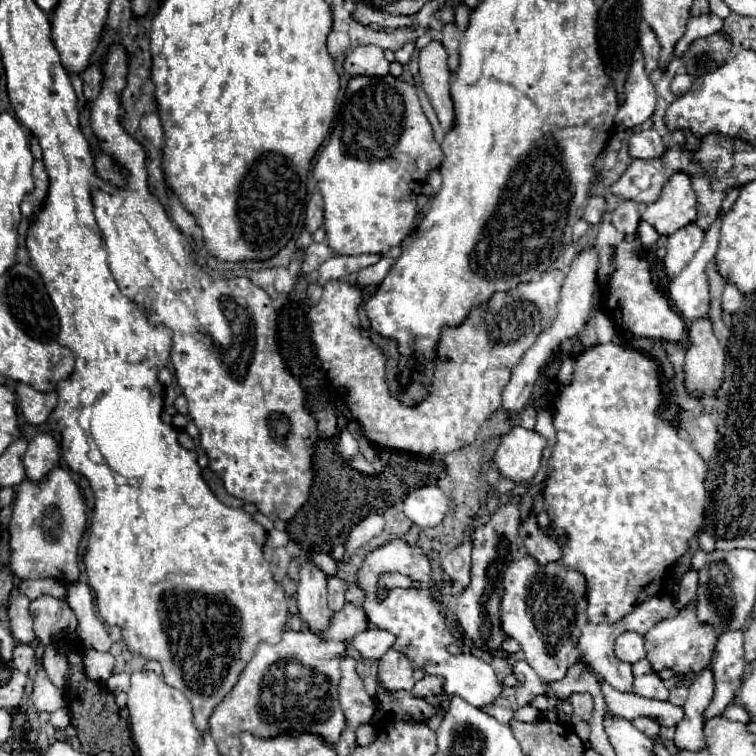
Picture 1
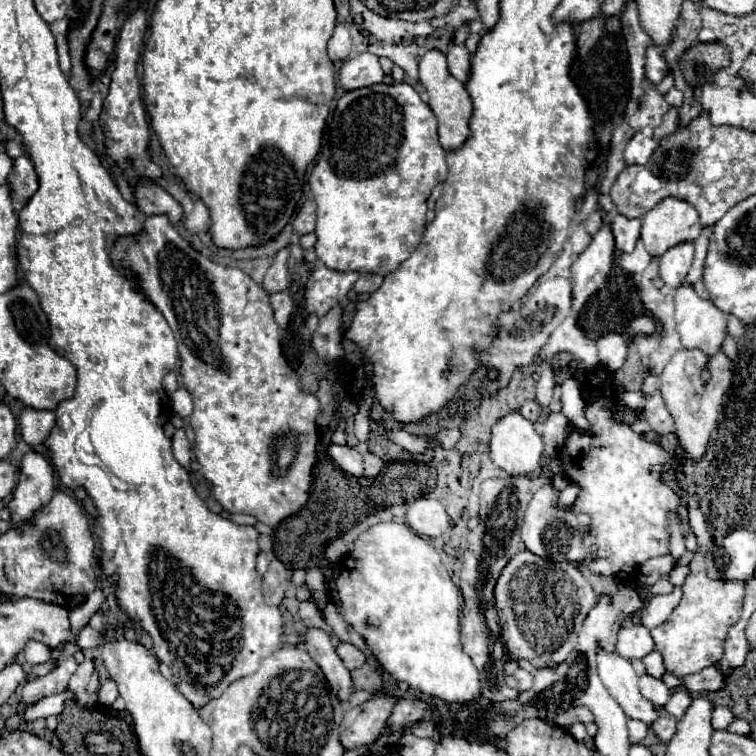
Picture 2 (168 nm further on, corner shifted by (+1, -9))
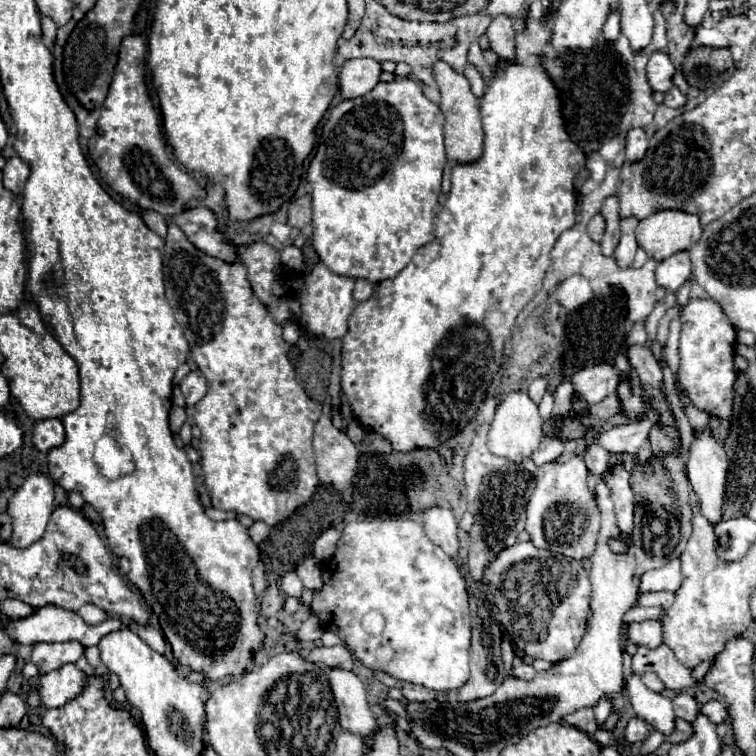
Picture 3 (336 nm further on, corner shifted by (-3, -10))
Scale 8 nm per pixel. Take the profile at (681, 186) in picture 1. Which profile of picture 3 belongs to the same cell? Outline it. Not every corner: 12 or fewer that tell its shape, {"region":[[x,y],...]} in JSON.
{"region":[[662,210],[636,226],[654,260],[690,250],[702,236],[696,214]]}

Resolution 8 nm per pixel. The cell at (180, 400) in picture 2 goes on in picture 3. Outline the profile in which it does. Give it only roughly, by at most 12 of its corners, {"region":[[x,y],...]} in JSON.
{"region":[[192,370],[180,390],[186,406],[204,398],[208,384],[200,370]]}

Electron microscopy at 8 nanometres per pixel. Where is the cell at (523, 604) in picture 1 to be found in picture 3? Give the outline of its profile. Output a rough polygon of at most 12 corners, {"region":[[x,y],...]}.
{"region":[[502,548],[484,584],[514,646],[560,662],[590,612],[582,562]]}

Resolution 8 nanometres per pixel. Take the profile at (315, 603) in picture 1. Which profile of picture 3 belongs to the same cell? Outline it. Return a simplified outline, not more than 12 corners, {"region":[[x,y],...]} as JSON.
{"region":[[328,670],[340,726],[372,748],[380,730],[354,672]]}

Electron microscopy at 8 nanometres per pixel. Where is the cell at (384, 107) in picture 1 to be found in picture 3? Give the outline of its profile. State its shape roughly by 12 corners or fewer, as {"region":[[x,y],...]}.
{"region":[[410,78],[330,110],[312,244],[378,284],[434,240],[444,114]]}

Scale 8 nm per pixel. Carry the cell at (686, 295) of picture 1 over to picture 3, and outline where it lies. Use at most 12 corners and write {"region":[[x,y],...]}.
{"region":[[714,300],[680,316],[676,388],[734,420],[736,330]]}

